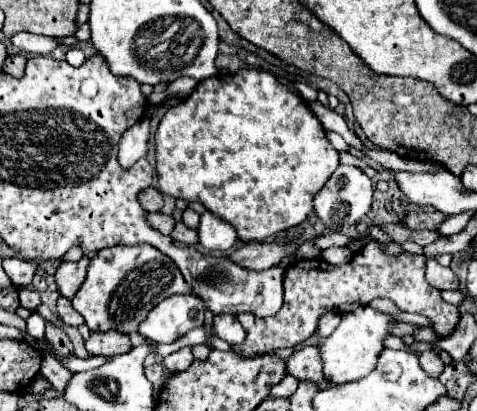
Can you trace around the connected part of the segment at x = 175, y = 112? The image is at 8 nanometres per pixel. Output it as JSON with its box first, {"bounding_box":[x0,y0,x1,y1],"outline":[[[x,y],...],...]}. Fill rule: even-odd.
{"bounding_box":[156,68,340,242],"outline":[[[242,68],[236,74],[212,76],[212,78],[206,78],[206,82],[198,82],[194,92],[186,100],[182,100],[180,104],[168,108],[168,112],[164,114],[164,118],[162,118],[162,122],[160,122],[160,126],[156,130],[156,174],[158,174],[160,192],[164,192],[168,196],[174,196],[174,198],[188,200],[188,202],[204,204],[206,210],[220,216],[228,224],[232,224],[242,242],[262,242],[272,234],[278,234],[282,230],[288,230],[288,228],[298,226],[300,222],[304,222],[308,218],[308,214],[312,212],[314,194],[324,186],[324,182],[338,168],[338,164],[340,164],[338,152],[328,142],[322,124],[310,112],[306,102],[298,94],[290,92],[274,74],[270,74],[266,70],[246,70],[246,68]]]}

